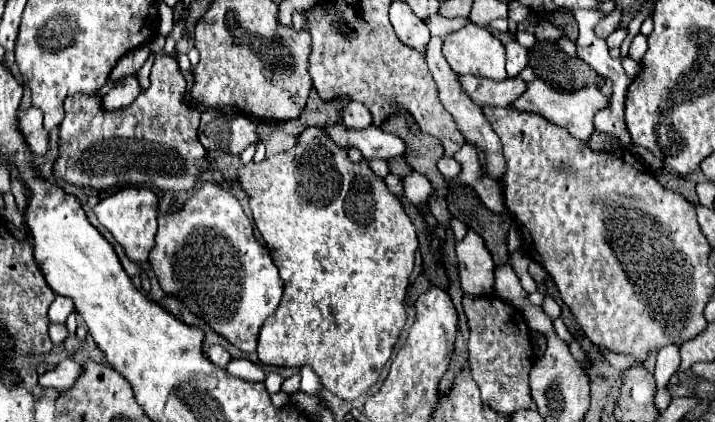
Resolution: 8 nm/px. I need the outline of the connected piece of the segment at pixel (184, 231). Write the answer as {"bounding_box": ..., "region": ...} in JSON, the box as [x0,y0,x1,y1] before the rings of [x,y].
{"bounding_box":[150,184,284,354],"region":[[[204,184],[180,208],[160,214],[156,246],[150,252],[150,264],[164,294],[178,296],[192,314],[208,322],[210,328],[224,336],[232,346],[246,354],[256,351],[258,332],[264,320],[276,312],[284,288],[268,250],[256,240],[252,224],[246,218],[240,202],[228,190],[216,184]]]}

